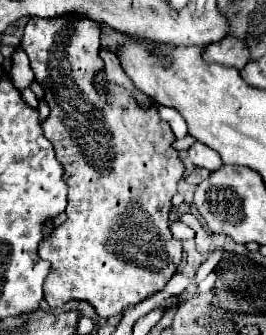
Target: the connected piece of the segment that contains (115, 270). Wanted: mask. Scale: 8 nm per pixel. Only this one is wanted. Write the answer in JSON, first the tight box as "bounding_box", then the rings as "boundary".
{"bounding_box":[21,17,185,317],"boundary":[[[65,17],[65,19],[31,19],[25,27],[25,35],[23,35],[23,41],[21,41],[21,47],[23,51],[27,53],[29,61],[31,61],[31,69],[35,73],[35,79],[39,81],[39,85],[43,87],[45,91],[45,99],[51,107],[47,119],[41,123],[43,131],[45,131],[45,137],[49,141],[53,141],[53,147],[55,147],[55,153],[57,153],[57,161],[63,165],[63,179],[67,183],[67,221],[59,227],[55,227],[51,231],[49,237],[45,237],[41,243],[39,243],[39,257],[49,261],[51,263],[51,271],[45,279],[45,301],[49,303],[51,309],[57,309],[57,307],[63,307],[67,301],[87,301],[95,307],[97,315],[99,317],[111,317],[111,315],[119,315],[123,313],[127,307],[131,305],[137,305],[141,303],[143,299],[151,297],[153,293],[161,291],[169,279],[173,277],[173,273],[177,271],[177,265],[181,261],[181,241],[177,241],[171,231],[169,231],[169,211],[171,211],[171,199],[173,195],[177,193],[177,183],[179,179],[183,177],[183,171],[185,171],[185,163],[179,159],[179,153],[173,149],[173,141],[175,141],[175,135],[169,127],[167,121],[163,121],[157,113],[157,105],[151,105],[147,111],[137,103],[137,99],[127,93],[127,89],[123,89],[121,85],[117,83],[107,83],[107,93],[101,95],[99,89],[95,87],[95,75],[101,75],[103,71],[103,61],[99,57],[99,25],[97,23],[89,23],[89,19],[73,19],[73,17]]]}

